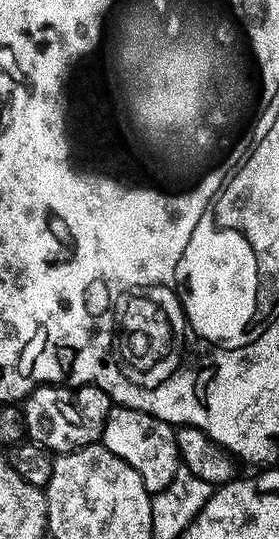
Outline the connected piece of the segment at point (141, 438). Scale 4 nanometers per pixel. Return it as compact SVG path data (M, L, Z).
M114 406L108 411L102 443L105 448L118 454L118 458L122 458L122 462L126 462L130 466L134 466L134 470L138 470L138 474L150 494L166 490L176 471L182 465L176 441L176 428L164 420L159 420L133 408Z

